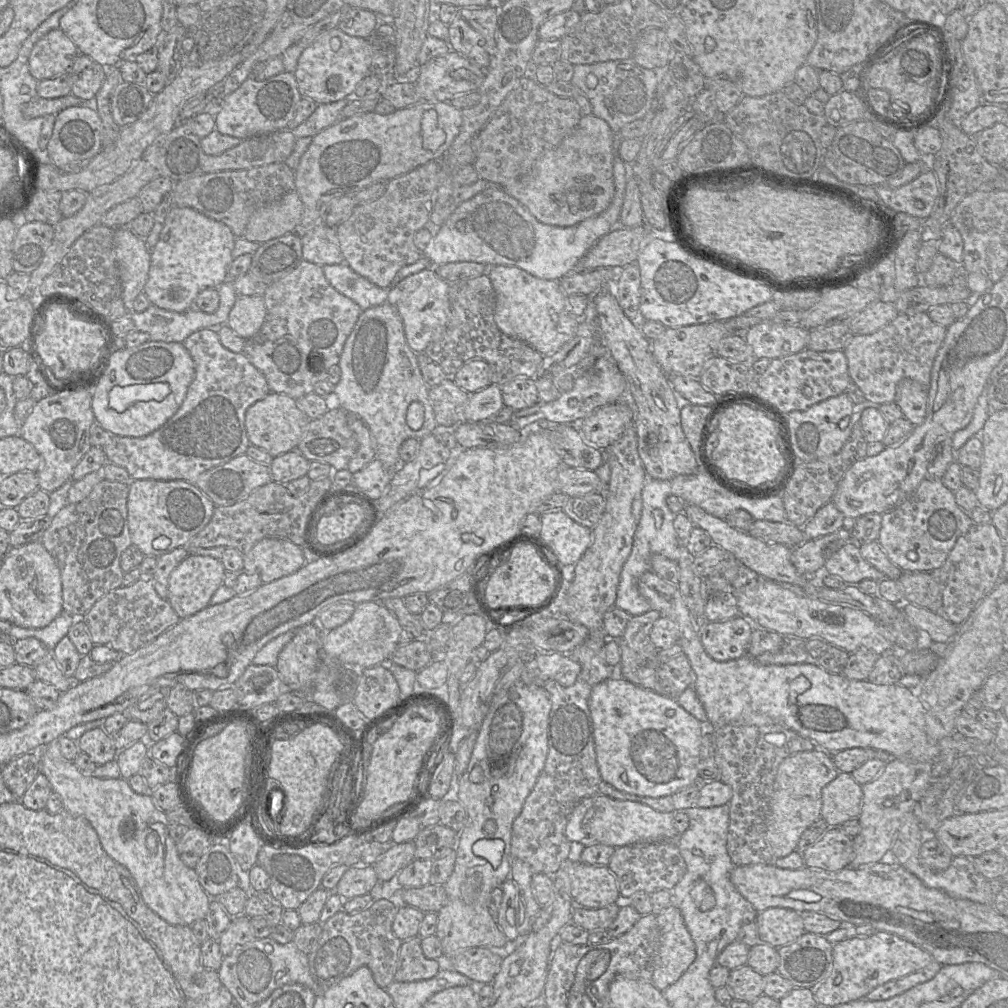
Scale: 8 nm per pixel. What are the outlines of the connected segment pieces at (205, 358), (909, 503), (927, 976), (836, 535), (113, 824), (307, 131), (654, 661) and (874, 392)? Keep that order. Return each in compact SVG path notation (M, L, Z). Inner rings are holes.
M205 328L201 329L193 334L191 334L183 342L185 348L190 353L195 366L195 376L191 385L188 388L185 399L178 409L178 411L158 430L151 433L145 437L126 437L126 436L113 436L108 443L106 443L102 448L105 452L107 462L113 463L117 466L123 467L127 470L130 475L131 480L141 480L141 479L155 479L162 481L171 480L185 480L187 482L195 484L195 480L204 472L221 466L233 458L246 454L248 447L250 446L250 441L247 436L245 427L245 415L247 409L252 406L257 401L263 399L266 395L270 393L267 381L264 375L246 358L243 352L234 353L226 349L220 342L217 329L215 328Z
M925 478L909 497L882 514L877 542L889 560L904 573L930 572L937 576L957 539L973 524L969 514L957 505L954 492L941 479ZM910 551L917 554L917 560L908 559Z
M933 960L929 965L919 971L876 987L867 994L865 999L870 1001L890 999L915 987L918 984L931 980L939 972L941 967L941 964Z
M848 524L832 534L807 540L791 549L791 561L801 574L818 577L823 573L827 559L849 541L851 534Z
M57 739L42 747L38 755L40 772L49 781L52 791L61 797L64 810L73 816L83 816L90 822L103 849L114 861L127 868L136 881L143 901L153 912L172 925L190 926L206 917L212 898L202 888L195 870L180 859L176 842L168 833L170 823L166 812L156 806L150 793L136 793L128 780L122 777L98 778L83 774L73 761L61 756Z
M342 99L336 102L318 104L316 110L301 123L291 130L297 139L303 137L314 137L319 132L332 126L342 118L342 110L350 99Z
M650 609L641 615L632 616L625 632L618 639L621 660L617 673L626 680L645 689L655 691L658 669L658 651L650 639L650 631L661 613Z
M919 312L899 314L895 319L874 333L854 335L843 349L848 361L848 371L852 382L860 388L868 401L876 405L894 402L897 384L903 378L911 378L928 390L932 366L944 341L946 330L947 327L932 321L927 312Z

